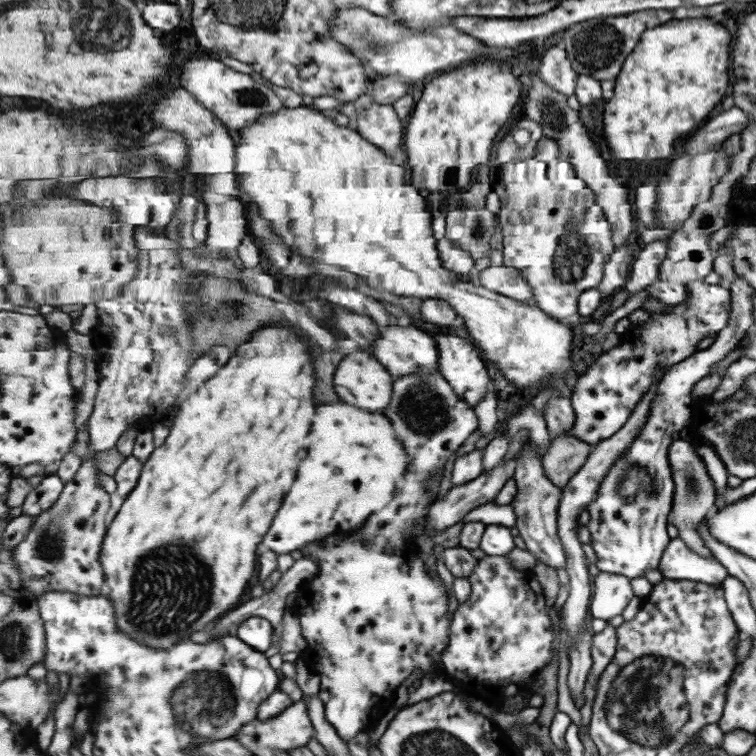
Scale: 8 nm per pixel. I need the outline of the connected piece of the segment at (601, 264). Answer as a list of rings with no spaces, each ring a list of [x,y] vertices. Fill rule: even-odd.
[[[535,158],[503,164],[492,188],[500,198],[497,218],[504,238],[503,264],[523,271],[523,276],[533,287],[538,305],[549,315],[557,319],[575,316],[579,312],[579,296],[602,284],[604,269],[616,249],[612,225],[603,207],[596,203],[596,192],[577,176],[569,162],[558,160],[547,164]]]

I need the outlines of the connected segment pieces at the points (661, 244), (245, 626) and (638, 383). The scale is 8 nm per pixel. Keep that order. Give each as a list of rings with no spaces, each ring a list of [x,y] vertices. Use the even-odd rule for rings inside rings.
[[[667,239],[647,243],[637,254],[632,264],[630,279],[622,288],[626,289],[631,296],[637,296],[644,287],[657,278],[659,263],[663,262],[667,252]]]
[[[253,616],[242,622],[234,634],[255,649],[267,652],[275,644],[275,627],[268,618]]]
[[[704,280],[687,282],[683,302],[671,305],[667,313],[656,311],[646,326],[622,335],[619,344],[610,351],[596,353],[594,362],[581,374],[572,390],[572,404],[577,416],[575,425],[565,432],[565,438],[573,436],[598,445],[611,438],[630,420],[639,401],[655,382],[661,369],[669,369],[697,350],[697,342],[703,338],[714,339],[725,328],[731,314],[731,294],[720,284],[707,284]]]

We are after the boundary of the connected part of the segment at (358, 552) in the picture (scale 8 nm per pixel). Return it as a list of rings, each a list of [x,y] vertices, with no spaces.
[[[440,370],[401,376],[394,384],[391,404],[383,413],[394,423],[403,446],[407,448],[407,454],[411,454],[407,484],[399,489],[383,514],[375,513],[371,516],[359,534],[333,533],[330,537],[311,542],[302,548],[302,556],[313,558],[320,572],[304,588],[293,606],[301,619],[308,649],[313,654],[310,664],[321,680],[319,695],[326,709],[325,716],[345,741],[355,738],[361,731],[367,731],[376,720],[379,701],[393,698],[397,688],[419,668],[423,676],[442,671],[442,665],[438,664],[441,663],[443,652],[450,646],[453,622],[453,617],[449,616],[451,594],[441,578],[429,576],[425,558],[421,558],[417,552],[411,556],[406,555],[401,551],[400,545],[415,536],[415,526],[426,524],[427,514],[435,501],[427,493],[427,488],[431,488],[431,480],[441,474],[451,456],[458,452],[461,445],[480,426],[474,407],[465,397],[455,392],[455,387]]]

